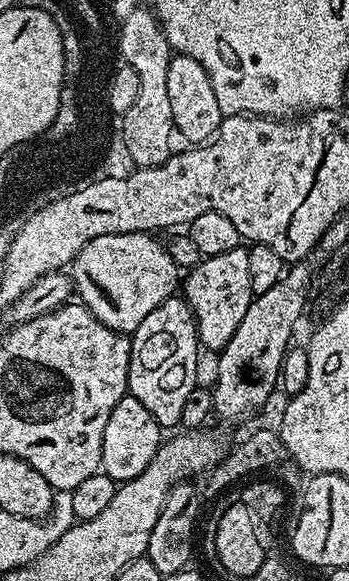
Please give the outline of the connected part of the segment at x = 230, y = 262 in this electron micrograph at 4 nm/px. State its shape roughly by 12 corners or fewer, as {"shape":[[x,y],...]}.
{"shape":[[248,248],[200,258],[182,280],[199,342],[229,345],[253,292]]}

